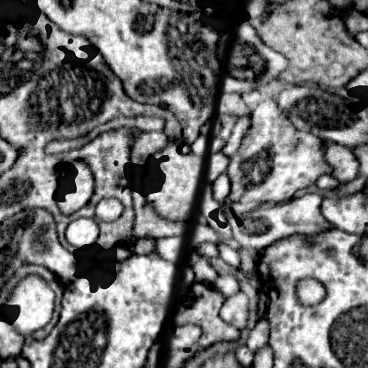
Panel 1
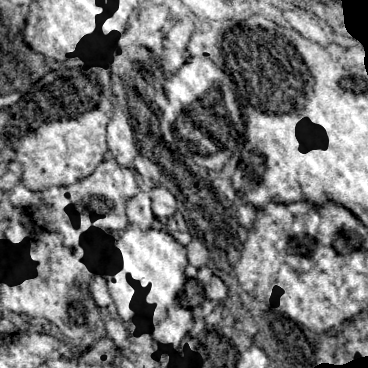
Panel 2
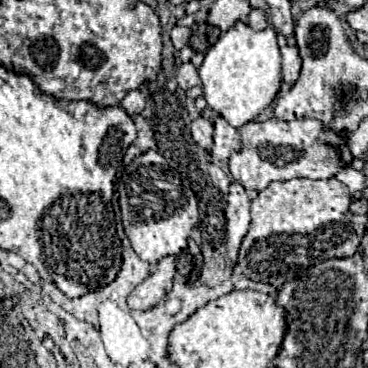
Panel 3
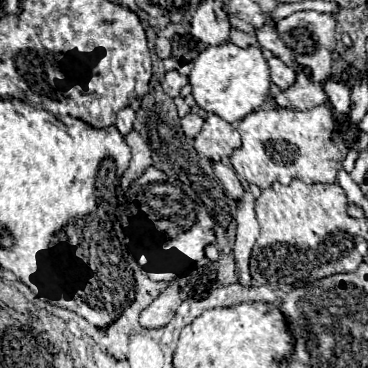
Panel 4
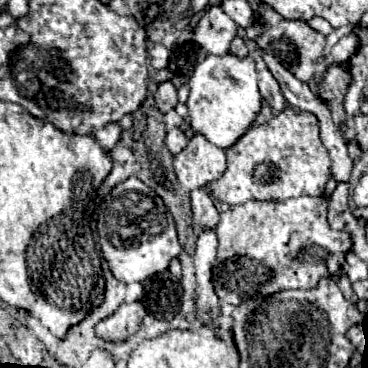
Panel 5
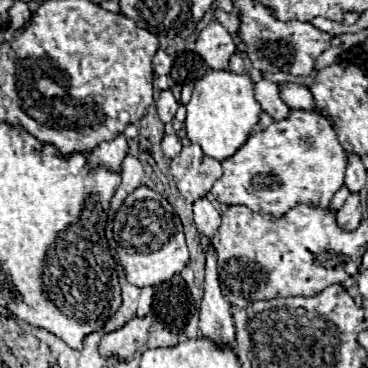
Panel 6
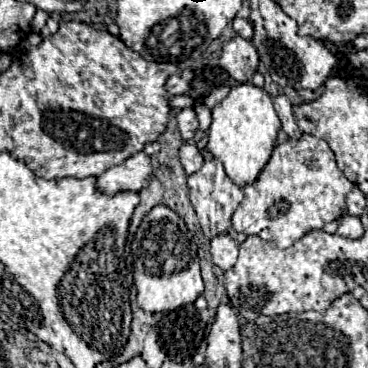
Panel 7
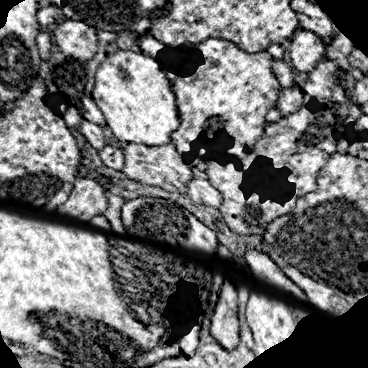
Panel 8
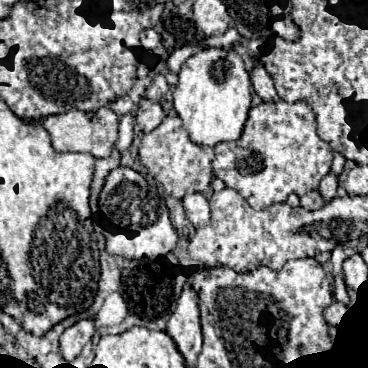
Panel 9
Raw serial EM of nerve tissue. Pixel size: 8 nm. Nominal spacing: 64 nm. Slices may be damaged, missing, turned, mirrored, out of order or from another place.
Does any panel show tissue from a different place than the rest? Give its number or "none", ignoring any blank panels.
1

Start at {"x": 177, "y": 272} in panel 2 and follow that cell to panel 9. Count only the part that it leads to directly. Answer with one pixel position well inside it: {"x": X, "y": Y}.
{"x": 213, "y": 98}

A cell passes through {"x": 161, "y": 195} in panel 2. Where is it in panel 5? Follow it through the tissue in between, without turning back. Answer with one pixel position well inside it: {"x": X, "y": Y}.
{"x": 175, "y": 140}

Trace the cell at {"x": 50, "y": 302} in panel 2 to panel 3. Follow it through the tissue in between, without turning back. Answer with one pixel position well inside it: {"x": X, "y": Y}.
{"x": 329, "y": 67}

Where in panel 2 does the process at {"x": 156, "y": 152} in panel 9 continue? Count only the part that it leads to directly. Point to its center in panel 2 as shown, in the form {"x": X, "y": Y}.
{"x": 137, "y": 208}

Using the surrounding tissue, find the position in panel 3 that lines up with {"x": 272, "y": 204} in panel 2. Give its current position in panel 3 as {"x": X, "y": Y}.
{"x": 105, "y": 101}

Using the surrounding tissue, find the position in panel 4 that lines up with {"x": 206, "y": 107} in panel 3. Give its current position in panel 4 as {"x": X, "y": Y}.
{"x": 198, "y": 106}

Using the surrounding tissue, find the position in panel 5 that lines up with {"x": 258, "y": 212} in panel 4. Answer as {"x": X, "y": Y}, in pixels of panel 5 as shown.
{"x": 223, "y": 226}

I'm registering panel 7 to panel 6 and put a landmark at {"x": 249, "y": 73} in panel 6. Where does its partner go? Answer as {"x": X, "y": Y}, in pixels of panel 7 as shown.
{"x": 269, "y": 85}

